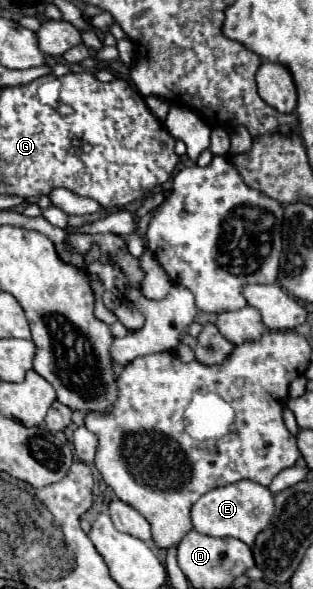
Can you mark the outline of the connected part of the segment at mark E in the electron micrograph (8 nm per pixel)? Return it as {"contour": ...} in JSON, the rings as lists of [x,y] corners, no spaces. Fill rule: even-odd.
{"contour":[[[241,480],[223,488],[215,488],[209,490],[207,494],[203,494],[193,506],[191,506],[191,524],[193,530],[197,532],[205,532],[207,536],[233,536],[241,542],[245,542],[247,546],[253,546],[255,536],[267,528],[271,516],[275,512],[273,506],[273,494],[251,480]]]}

